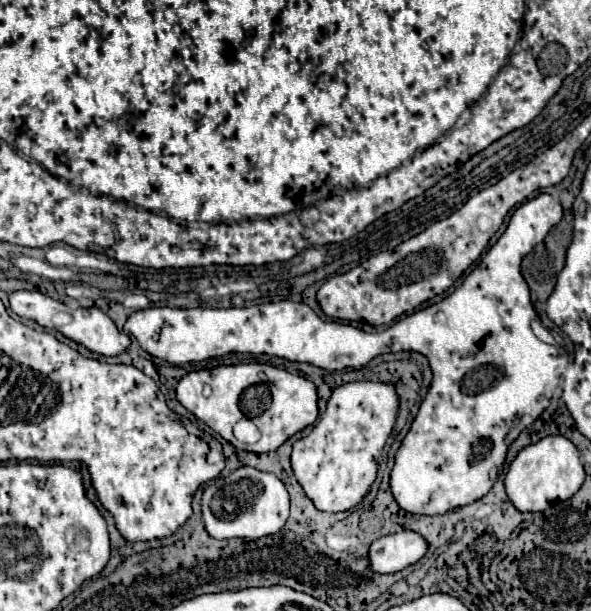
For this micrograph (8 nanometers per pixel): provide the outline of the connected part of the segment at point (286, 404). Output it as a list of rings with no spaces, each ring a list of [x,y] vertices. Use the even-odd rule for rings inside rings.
[[[234,364],[188,372],[176,386],[176,398],[186,410],[190,410],[198,420],[210,426],[224,440],[234,444],[238,450],[250,452],[276,450],[280,444],[286,442],[286,438],[304,430],[306,426],[312,426],[318,418],[316,386],[302,376],[290,374],[270,364]],[[242,402],[254,402],[254,406]],[[246,414],[252,414],[250,418],[262,432],[262,438],[256,444],[242,444],[232,434],[232,426]]]

